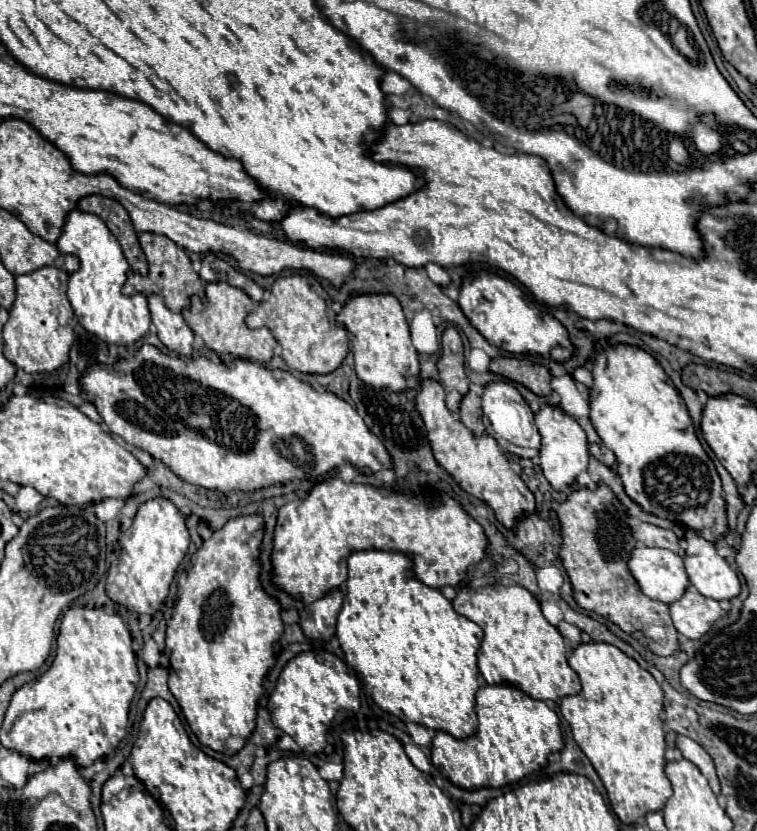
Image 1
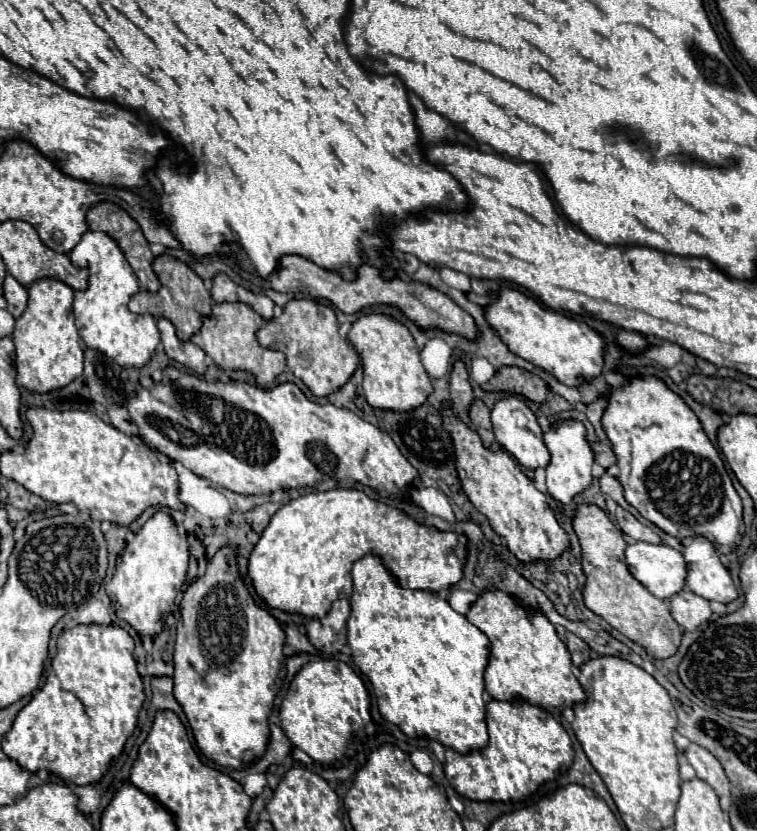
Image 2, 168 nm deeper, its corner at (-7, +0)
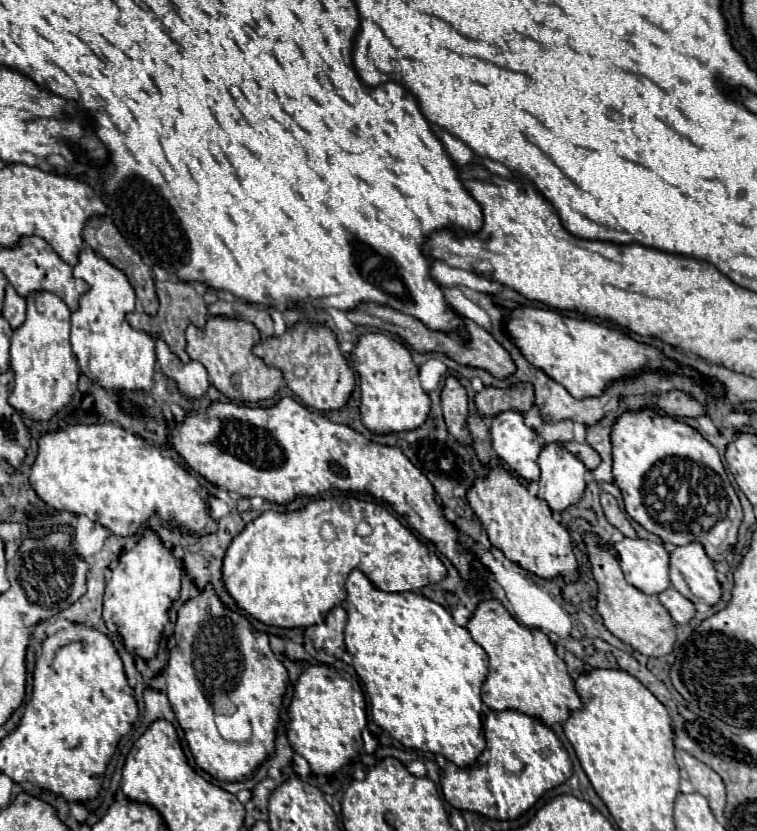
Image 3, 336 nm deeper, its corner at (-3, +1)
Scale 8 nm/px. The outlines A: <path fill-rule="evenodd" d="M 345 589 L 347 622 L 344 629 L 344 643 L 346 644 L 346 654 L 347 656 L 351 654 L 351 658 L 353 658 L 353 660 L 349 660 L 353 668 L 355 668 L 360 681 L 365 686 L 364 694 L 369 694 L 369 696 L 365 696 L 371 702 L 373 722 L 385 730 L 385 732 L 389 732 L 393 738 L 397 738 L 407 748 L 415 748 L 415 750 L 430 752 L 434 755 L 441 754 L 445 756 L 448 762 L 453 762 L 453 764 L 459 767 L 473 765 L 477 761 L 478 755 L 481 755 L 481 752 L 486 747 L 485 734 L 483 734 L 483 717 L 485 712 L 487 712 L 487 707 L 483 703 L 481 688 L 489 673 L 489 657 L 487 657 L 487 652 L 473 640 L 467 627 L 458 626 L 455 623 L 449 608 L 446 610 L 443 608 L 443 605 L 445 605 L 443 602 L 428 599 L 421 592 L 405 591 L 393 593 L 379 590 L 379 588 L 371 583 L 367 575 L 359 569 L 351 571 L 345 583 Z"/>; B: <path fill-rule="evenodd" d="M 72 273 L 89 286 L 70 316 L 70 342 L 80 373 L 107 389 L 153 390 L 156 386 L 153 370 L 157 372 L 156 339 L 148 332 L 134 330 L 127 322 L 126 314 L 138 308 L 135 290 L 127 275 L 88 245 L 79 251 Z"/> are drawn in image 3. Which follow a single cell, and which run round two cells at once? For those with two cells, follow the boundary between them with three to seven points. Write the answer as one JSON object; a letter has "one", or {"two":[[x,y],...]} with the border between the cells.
{"A":"one","B":"one"}

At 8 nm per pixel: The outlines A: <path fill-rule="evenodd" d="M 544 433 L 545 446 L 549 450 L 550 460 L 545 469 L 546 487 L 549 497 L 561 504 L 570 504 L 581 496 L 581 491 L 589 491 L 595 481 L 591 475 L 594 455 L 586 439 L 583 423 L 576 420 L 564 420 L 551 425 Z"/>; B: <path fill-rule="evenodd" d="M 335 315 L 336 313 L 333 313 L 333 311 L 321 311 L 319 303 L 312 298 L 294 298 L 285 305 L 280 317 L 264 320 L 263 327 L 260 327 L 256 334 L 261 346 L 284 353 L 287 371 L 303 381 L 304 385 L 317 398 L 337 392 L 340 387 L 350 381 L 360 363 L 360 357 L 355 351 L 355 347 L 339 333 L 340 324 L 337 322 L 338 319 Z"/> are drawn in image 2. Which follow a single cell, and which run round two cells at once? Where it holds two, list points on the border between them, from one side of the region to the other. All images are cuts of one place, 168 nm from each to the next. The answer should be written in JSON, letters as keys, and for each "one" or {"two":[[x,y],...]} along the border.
{"A":"one","B":"one"}

